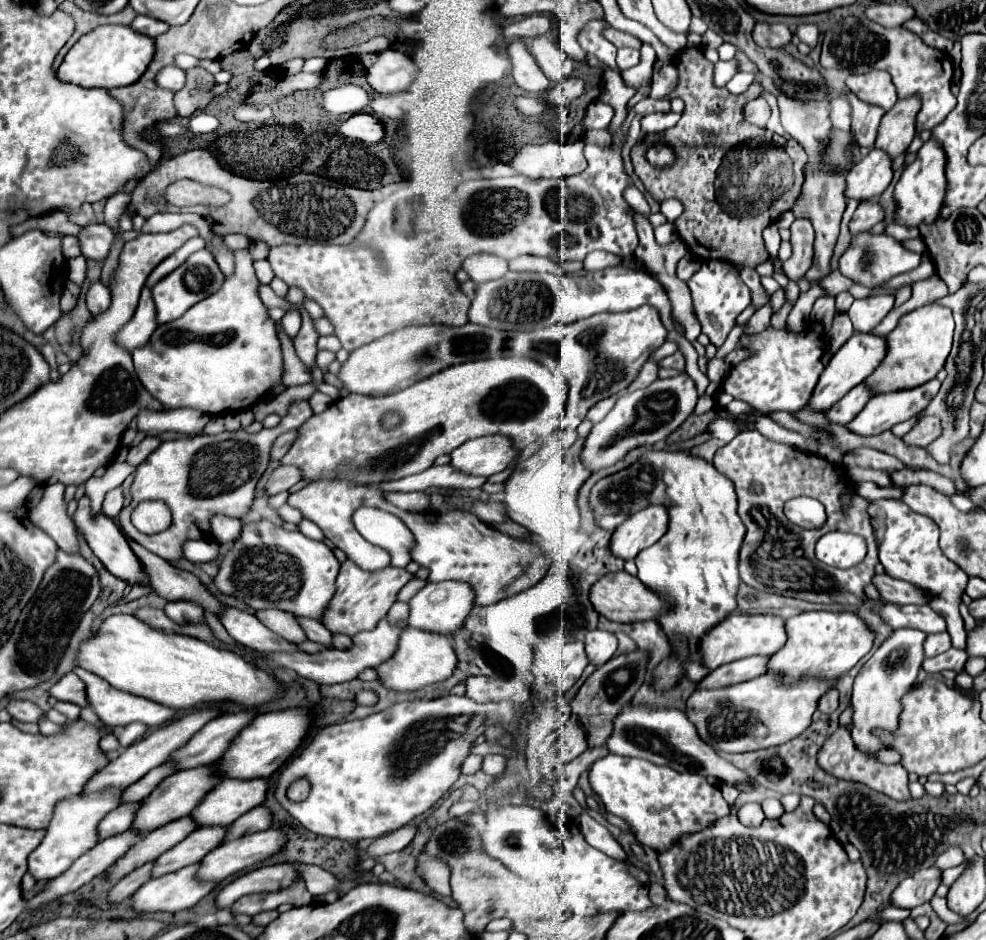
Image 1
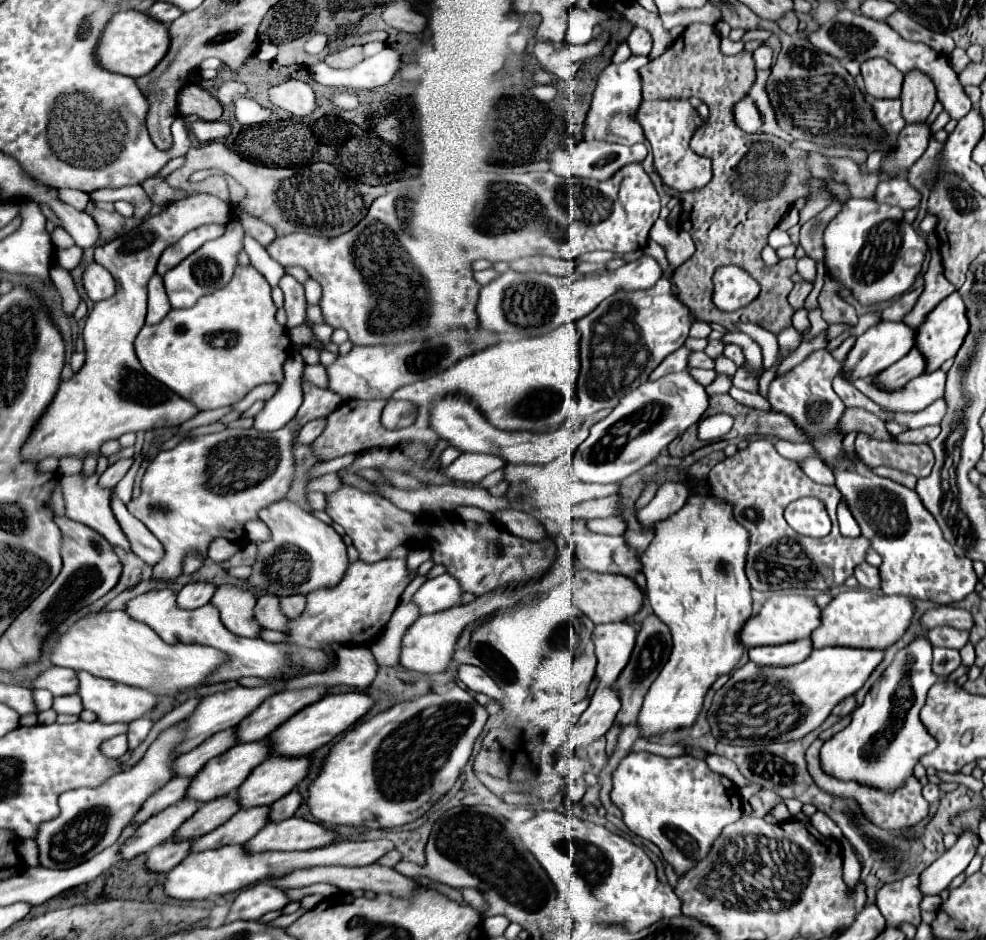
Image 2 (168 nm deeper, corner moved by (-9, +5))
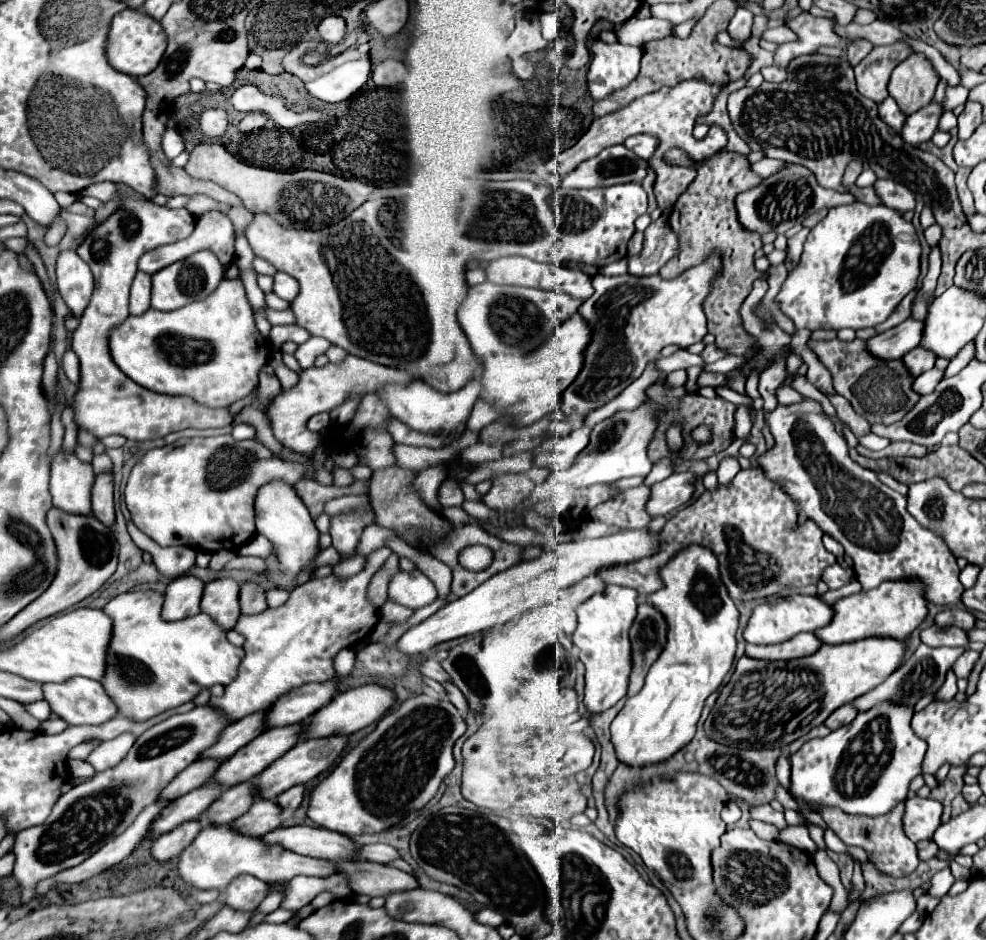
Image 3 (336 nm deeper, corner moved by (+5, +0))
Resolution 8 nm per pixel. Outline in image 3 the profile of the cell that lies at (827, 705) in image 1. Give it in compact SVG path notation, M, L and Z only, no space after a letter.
M844 705L844 707L838 707L828 719L826 719L826 727L830 727L830 729L838 729L840 725L846 725L846 723L850 723L854 717L856 717L856 709L854 709L854 705Z

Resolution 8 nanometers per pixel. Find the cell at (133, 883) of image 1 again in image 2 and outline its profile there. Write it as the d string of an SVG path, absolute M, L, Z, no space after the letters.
M194 838L180 840L180 842L168 840L164 844L158 844L156 848L152 848L148 852L148 870L162 872L162 874L170 872L176 864L180 864L184 860L184 856L188 856L192 844L194 844Z

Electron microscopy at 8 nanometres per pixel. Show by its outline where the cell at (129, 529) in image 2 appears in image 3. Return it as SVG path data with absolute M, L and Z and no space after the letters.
M98 475L94 481L94 489L92 489L92 513L108 529L112 529L116 523L112 491L114 491L112 475Z

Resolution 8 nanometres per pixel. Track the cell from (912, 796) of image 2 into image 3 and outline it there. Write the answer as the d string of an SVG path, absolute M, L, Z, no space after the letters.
M904 801L898 803L890 813L878 815L878 817L862 817L862 815L850 815L844 813L842 809L834 809L834 807L820 807L818 813L822 815L822 819L826 821L828 827L832 827L836 831L836 835L848 843L848 845L858 845L868 853L868 859L886 875L892 877L904 877L908 873L912 873L920 859L918 859L918 849L916 843L910 841L904 835L904 827L902 827L902 817L904 817Z

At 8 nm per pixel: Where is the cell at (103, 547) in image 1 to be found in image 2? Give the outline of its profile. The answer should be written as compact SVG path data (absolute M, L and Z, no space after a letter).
M76 474L76 476L62 476L60 478L60 488L62 488L62 496L64 496L64 510L66 516L70 520L82 522L86 526L90 526L92 530L100 532L110 544L120 546L124 550L130 550L130 544L120 528L120 524L116 522L112 508L110 508L110 490L108 488L100 488L98 486L98 474L92 476L84 476L84 474Z

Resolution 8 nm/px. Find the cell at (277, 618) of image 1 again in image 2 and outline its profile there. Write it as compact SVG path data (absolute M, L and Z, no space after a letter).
M272 594L260 596L260 600L256 602L256 608L254 608L254 616L262 628L280 630L280 632L286 632L286 628L288 628L288 618L280 610L278 596L272 596Z

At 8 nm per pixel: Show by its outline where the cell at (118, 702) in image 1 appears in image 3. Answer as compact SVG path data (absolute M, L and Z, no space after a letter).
M74 677L66 683L46 683L44 685L44 699L50 703L52 713L62 717L68 725L102 725L110 721L116 713L118 707L98 681L90 681L86 677Z

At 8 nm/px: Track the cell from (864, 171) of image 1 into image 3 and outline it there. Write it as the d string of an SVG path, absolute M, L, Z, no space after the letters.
M930 103L922 107L920 111L912 113L900 131L902 139L908 145L920 145L920 143L930 141L930 137L934 135L938 127L940 115L942 115L942 105L936 105L936 103Z

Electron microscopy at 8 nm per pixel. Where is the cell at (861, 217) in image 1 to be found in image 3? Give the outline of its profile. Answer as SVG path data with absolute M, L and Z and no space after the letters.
M878 179L874 183L874 189L878 193L878 197L882 199L882 203L894 211L912 211L914 205L916 205L916 199L914 199L914 193L902 185L902 183L896 183L896 181L884 181L884 179Z

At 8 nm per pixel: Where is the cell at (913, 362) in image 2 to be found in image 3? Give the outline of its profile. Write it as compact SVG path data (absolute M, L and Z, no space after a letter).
M916 347L916 349L908 351L908 353L902 357L902 361L904 361L904 365L908 367L910 375L918 377L918 375L922 375L924 371L928 371L928 369L932 369L932 367L934 367L936 357L934 357L930 351Z

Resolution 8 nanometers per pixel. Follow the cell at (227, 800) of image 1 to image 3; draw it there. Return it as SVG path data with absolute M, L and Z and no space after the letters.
M324 737L324 739L310 739L310 741L302 741L298 745L294 745L294 749L290 749L288 753L284 753L280 759L276 759L272 765L268 765L252 783L258 791L258 797L262 799L274 799L274 793L284 793L286 789L294 787L294 785L304 785L310 779L318 777L322 771L326 771L342 753L346 745L344 737Z

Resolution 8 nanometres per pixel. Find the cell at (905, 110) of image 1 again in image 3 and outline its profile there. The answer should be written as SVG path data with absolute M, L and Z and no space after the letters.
M912 53L892 71L888 93L904 115L912 115L932 101L936 85L938 79L932 63L922 53Z

